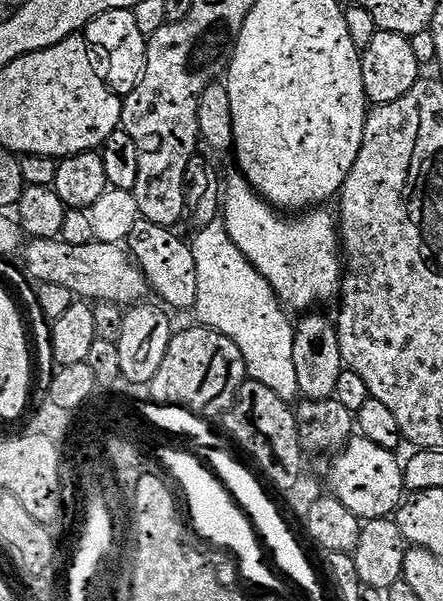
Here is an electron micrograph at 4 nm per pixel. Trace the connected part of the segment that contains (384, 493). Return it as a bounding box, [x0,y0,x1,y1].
[329,442,405,521]

